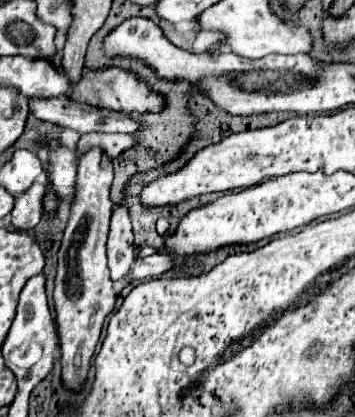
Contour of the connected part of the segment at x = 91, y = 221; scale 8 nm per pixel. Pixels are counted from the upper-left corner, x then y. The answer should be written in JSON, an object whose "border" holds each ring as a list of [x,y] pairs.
{"border":[[[93,148],[91,152],[81,156],[77,168],[75,194],[71,200],[71,214],[63,234],[61,248],[57,252],[59,262],[57,262],[53,300],[59,324],[59,342],[63,352],[61,356],[63,382],[73,390],[79,390],[81,384],[85,382],[95,346],[101,336],[103,322],[107,314],[115,308],[115,290],[105,256],[109,218],[113,210],[113,202],[109,198],[111,180],[113,180],[111,160],[99,148]]]}

